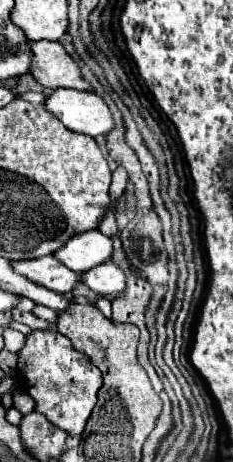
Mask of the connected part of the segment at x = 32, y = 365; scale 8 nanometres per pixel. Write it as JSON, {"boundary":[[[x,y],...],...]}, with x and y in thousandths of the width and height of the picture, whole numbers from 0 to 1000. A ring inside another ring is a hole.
{"boundary":[[[232,710],[146,714],[112,749],[77,762],[77,805],[103,818],[103,844],[155,866],[155,892],[189,896],[232,922],[283,931],[300,944],[343,944],[361,935],[369,909],[421,866],[438,810],[369,766],[318,758],[300,732]]]}

